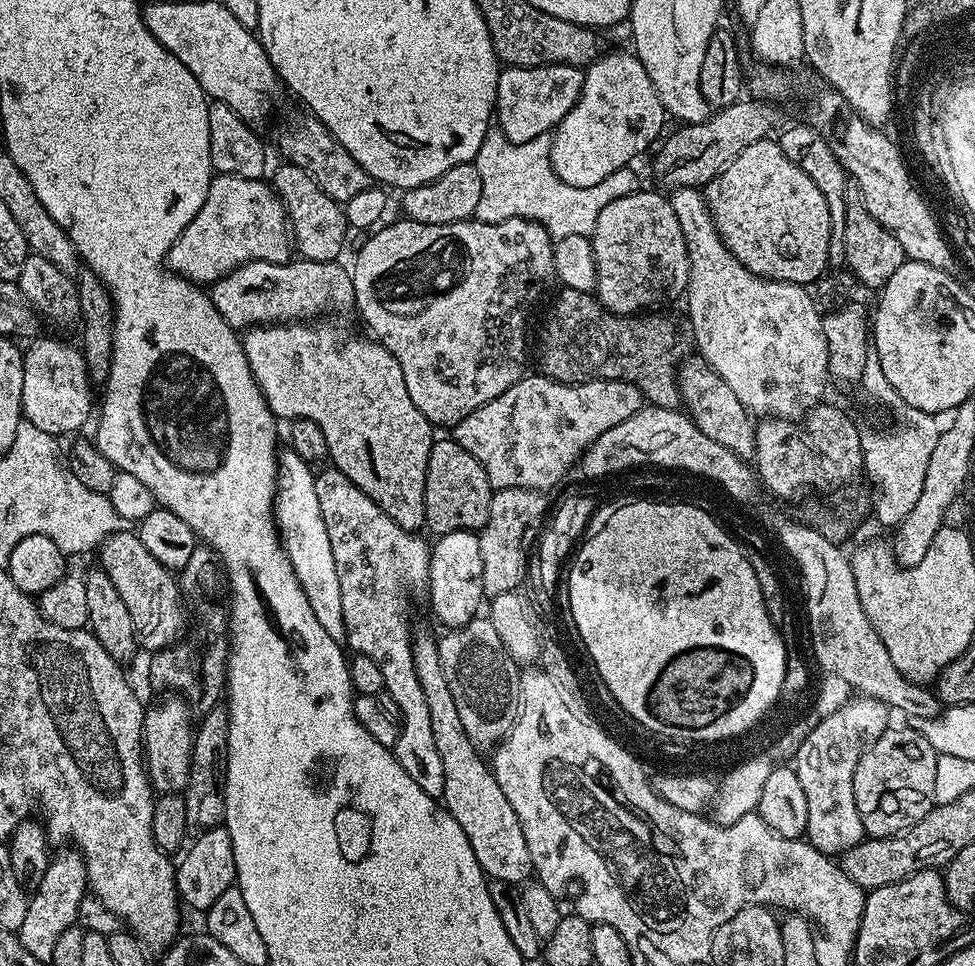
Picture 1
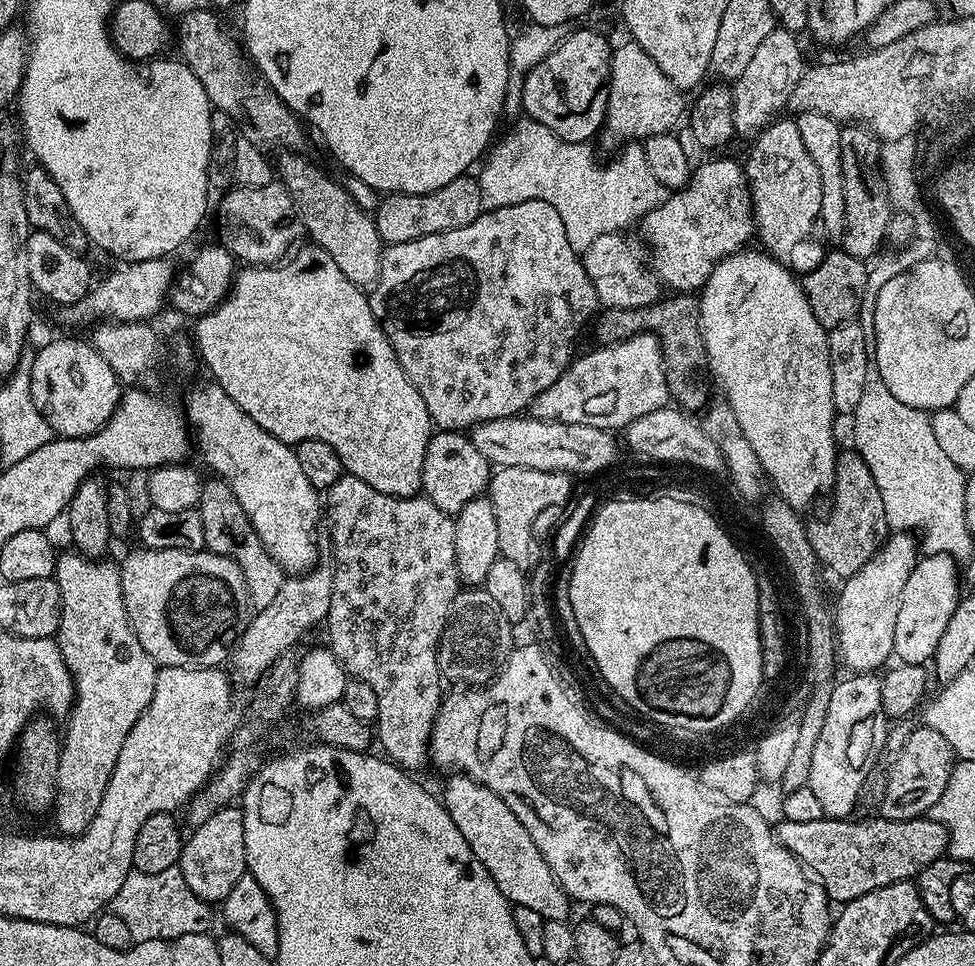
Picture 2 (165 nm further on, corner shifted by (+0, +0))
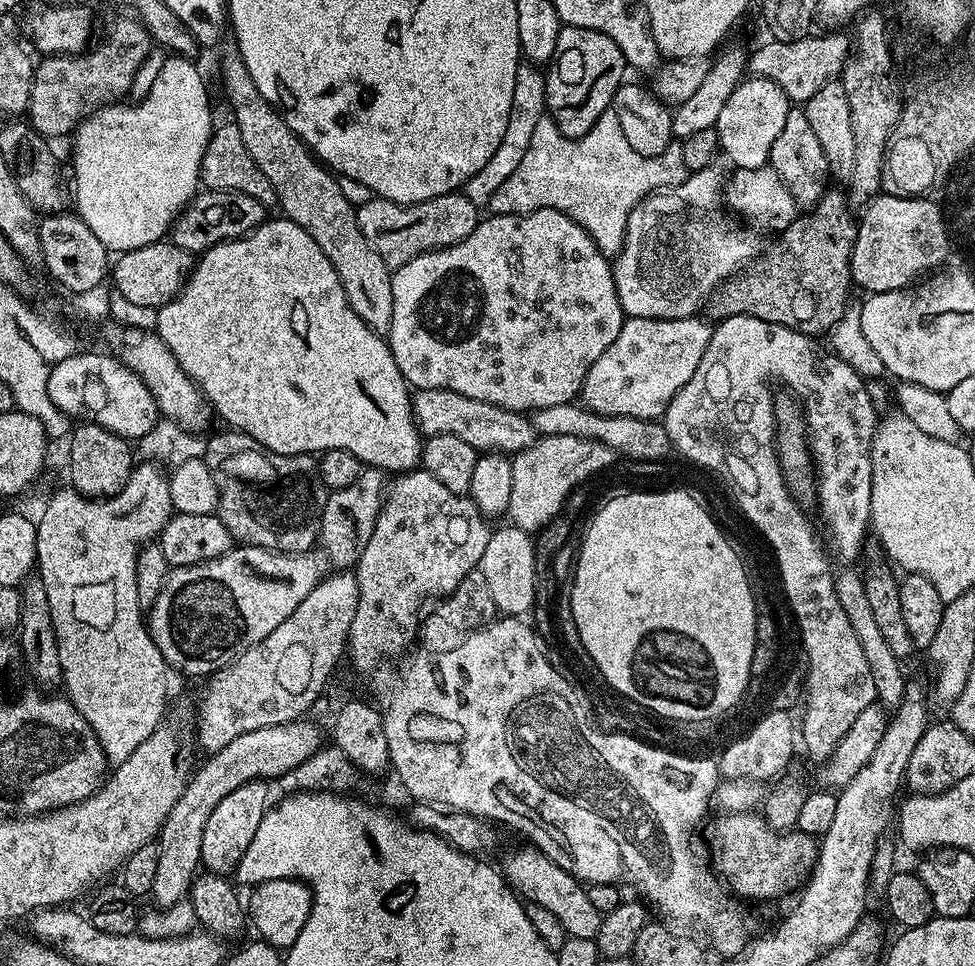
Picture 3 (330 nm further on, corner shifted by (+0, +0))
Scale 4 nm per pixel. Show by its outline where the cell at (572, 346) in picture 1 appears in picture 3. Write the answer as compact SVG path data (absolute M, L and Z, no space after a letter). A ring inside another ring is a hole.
M827 189L824 196L805 214L797 215L786 230L775 237L772 245L736 275L723 280L707 298L702 312L709 321L719 322L731 316L759 314L771 324L793 328L813 338L831 333L843 318L850 291L854 288L851 254L857 232L853 205L840 189Z

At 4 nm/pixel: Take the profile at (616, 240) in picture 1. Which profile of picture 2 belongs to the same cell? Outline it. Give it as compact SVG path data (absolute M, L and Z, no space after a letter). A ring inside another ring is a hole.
M708 160L695 165L692 177L683 188L673 191L662 206L642 217L643 243L650 253L650 267L665 289L676 294L692 294L704 287L714 266L730 254L741 251L754 236L754 209L744 164L736 160Z

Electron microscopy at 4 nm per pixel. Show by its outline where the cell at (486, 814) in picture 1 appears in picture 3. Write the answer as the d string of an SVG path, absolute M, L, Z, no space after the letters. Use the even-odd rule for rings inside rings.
M523 847L514 849L505 858L504 864L502 863L502 872L508 883L527 903L546 906L546 910L550 910L558 918L558 922L562 922L568 936L595 940L600 929L602 915L590 902L587 887L575 876L562 870L562 866L558 866L539 848Z

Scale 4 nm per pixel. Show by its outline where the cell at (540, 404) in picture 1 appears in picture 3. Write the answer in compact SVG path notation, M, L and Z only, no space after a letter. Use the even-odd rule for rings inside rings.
M699 315L681 320L625 319L618 338L606 346L602 358L598 358L586 374L583 407L600 416L659 421L678 390L694 378L694 370L698 370L698 362L702 362L712 330L713 325Z

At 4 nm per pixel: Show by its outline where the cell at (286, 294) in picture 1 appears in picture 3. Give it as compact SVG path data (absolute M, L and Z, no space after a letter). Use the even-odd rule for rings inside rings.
M171 242L147 244L129 252L119 253L111 265L110 280L115 291L127 301L158 310L163 304L171 302L175 296L179 296L192 274L193 267L193 253L182 250L176 244Z

